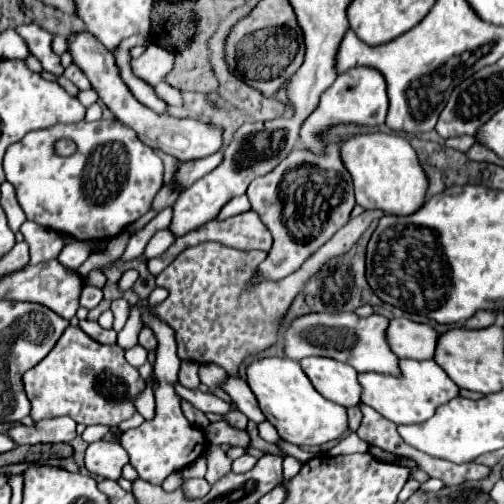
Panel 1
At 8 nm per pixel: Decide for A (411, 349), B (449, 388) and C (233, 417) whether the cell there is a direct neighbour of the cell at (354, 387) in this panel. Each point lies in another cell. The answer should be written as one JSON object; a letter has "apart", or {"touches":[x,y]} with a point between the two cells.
{"A":"apart","B":{"touches":[361,387]},"C":"apart"}

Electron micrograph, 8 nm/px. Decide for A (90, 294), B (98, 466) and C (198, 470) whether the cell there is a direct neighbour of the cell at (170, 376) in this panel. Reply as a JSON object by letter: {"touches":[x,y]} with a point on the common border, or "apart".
{"A":"apart","B":{"touches":[125,451]},"C":{"touches":[191,463]}}

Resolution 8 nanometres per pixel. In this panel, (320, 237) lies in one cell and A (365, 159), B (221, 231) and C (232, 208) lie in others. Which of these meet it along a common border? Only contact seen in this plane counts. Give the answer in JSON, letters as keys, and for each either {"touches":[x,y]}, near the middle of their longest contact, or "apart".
{"A":{"touches":[349,173]},"B":{"touches":[265,227]},"C":{"touches":[248,201]}}

